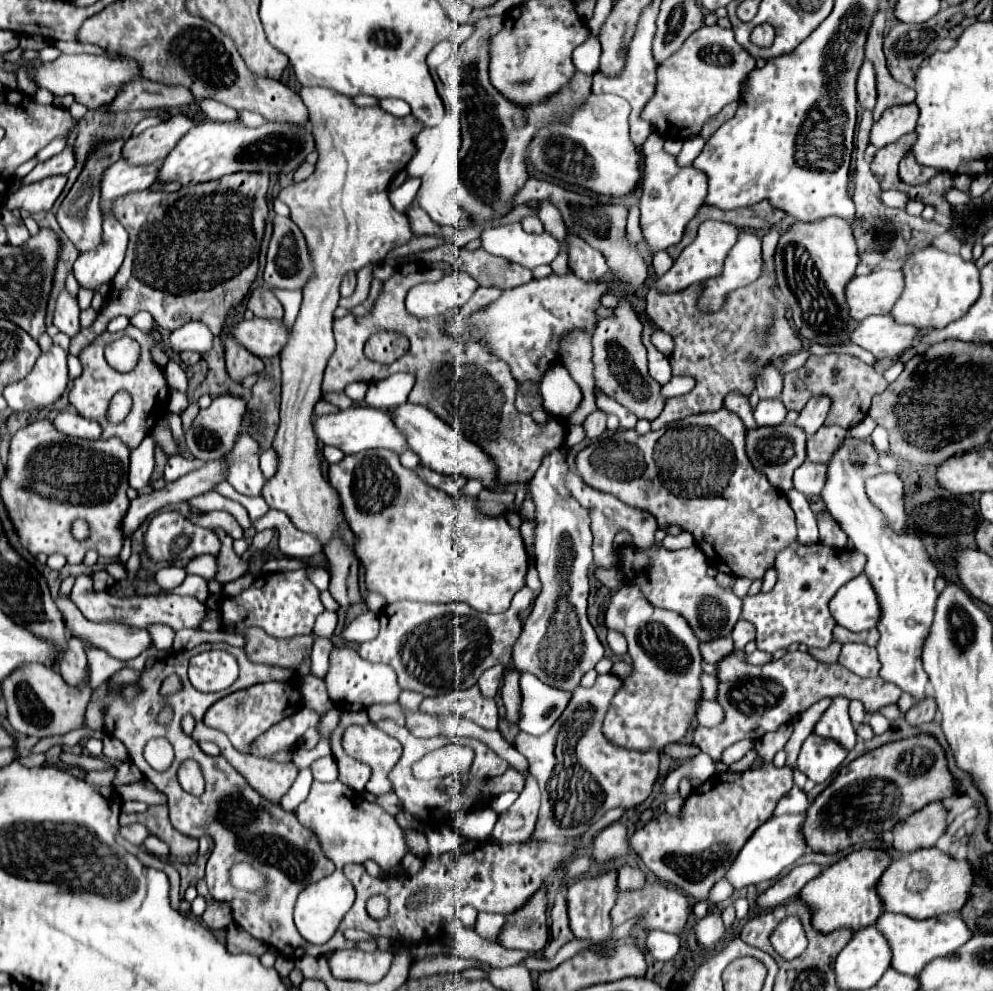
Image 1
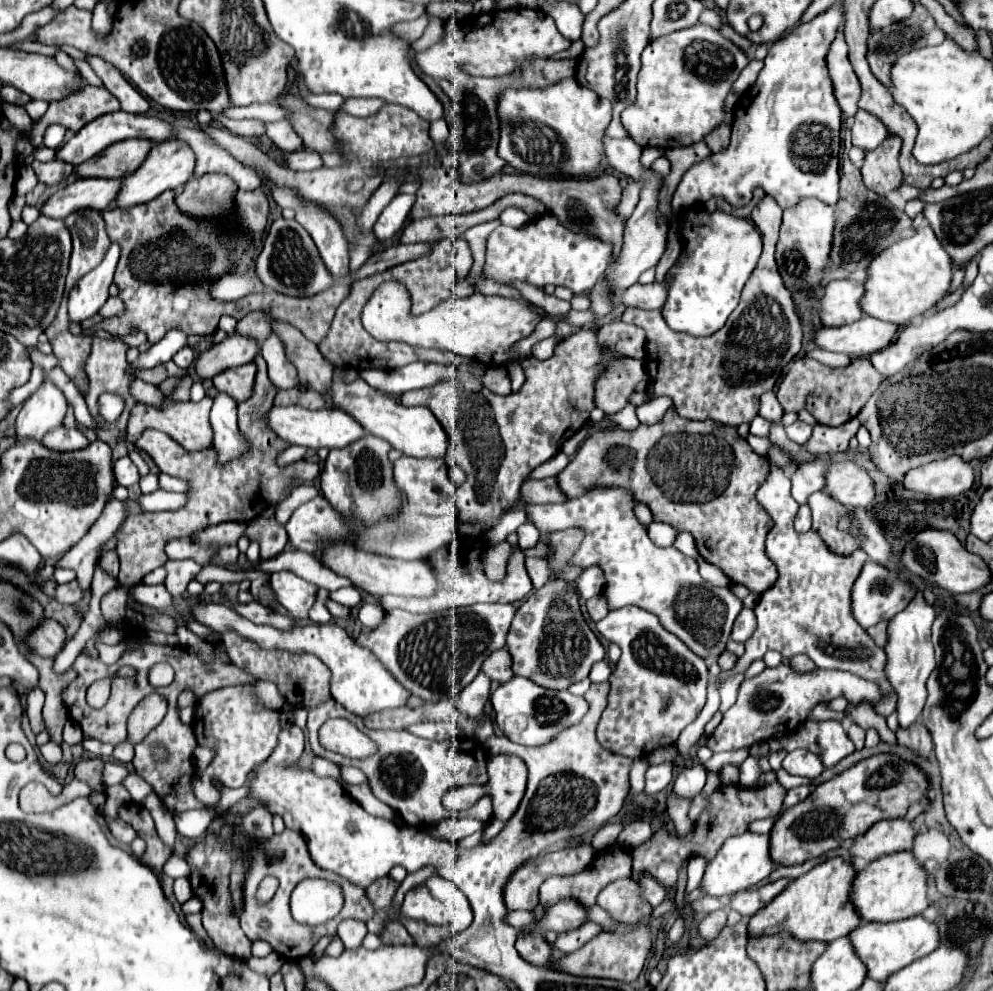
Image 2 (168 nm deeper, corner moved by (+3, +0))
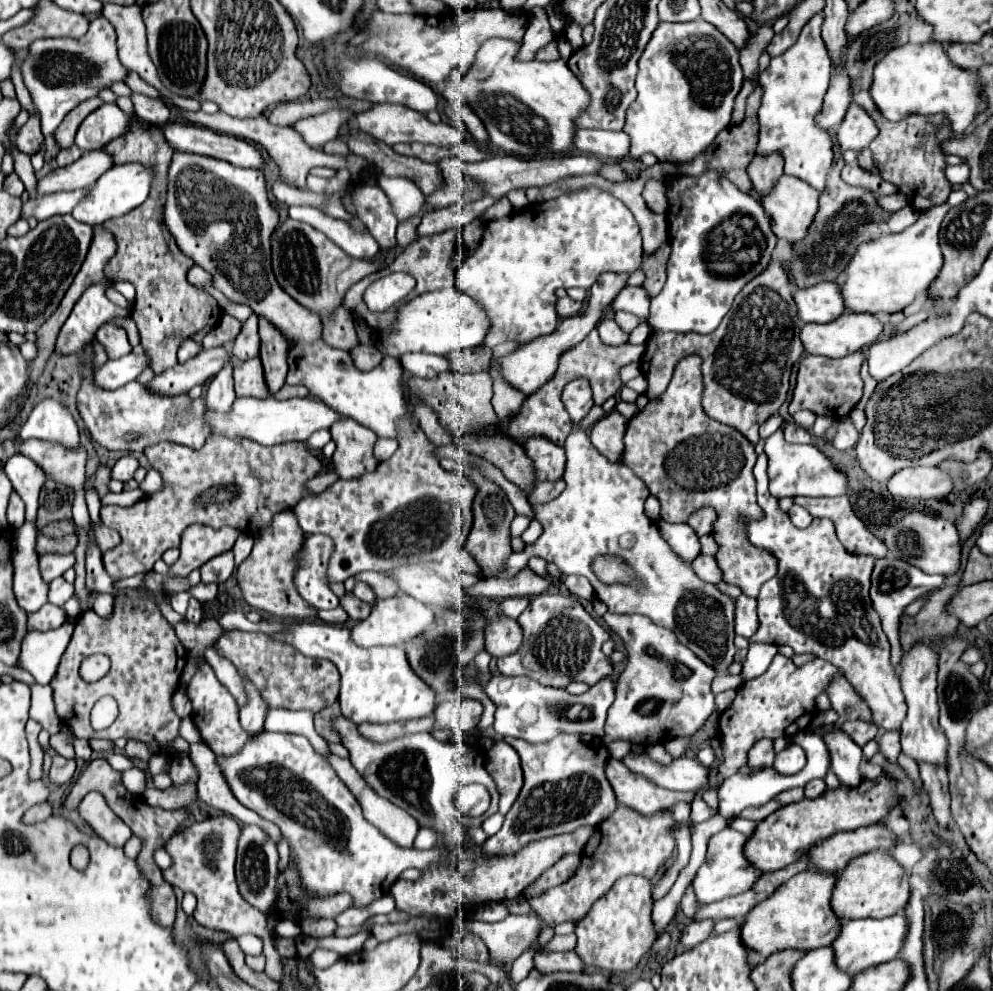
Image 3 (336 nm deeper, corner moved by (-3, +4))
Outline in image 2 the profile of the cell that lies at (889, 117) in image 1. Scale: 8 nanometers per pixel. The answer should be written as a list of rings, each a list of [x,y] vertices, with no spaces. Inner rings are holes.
[[[862,109],[854,117],[852,125],[852,143],[866,151],[876,149],[890,133],[886,133],[886,125],[878,121],[878,117],[870,117],[870,113],[862,113]]]

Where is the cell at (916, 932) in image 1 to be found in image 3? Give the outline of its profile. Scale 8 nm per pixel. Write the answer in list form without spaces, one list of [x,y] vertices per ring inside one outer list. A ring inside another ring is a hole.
[[[892,915],[884,919],[856,919],[856,921],[844,921],[840,927],[840,935],[832,943],[834,955],[836,955],[836,965],[844,969],[844,973],[856,975],[868,967],[888,963],[896,959],[902,939],[908,931],[908,923],[902,915]]]

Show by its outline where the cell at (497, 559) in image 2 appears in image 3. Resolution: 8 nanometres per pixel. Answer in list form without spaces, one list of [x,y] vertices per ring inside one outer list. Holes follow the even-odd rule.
[[[580,377],[576,381],[570,381],[562,391],[562,401],[564,401],[566,411],[572,417],[572,431],[564,443],[566,457],[568,457],[568,465],[566,465],[566,473],[564,473],[566,489],[550,503],[534,507],[536,519],[542,523],[544,533],[534,545],[528,545],[524,551],[512,553],[508,557],[506,569],[500,577],[502,579],[514,577],[528,563],[530,557],[538,555],[550,563],[556,563],[564,575],[572,573],[572,575],[588,577],[588,581],[594,587],[596,597],[608,605],[610,613],[638,613],[638,615],[650,617],[656,625],[672,629],[676,633],[678,641],[682,645],[686,645],[692,653],[696,653],[712,669],[716,669],[716,673],[726,673],[732,659],[734,659],[734,653],[736,653],[736,647],[734,647],[734,601],[730,597],[726,597],[724,593],[720,593],[716,589],[716,585],[700,581],[692,573],[690,563],[684,563],[676,553],[672,553],[672,549],[666,545],[666,541],[662,541],[662,537],[656,529],[656,523],[652,523],[644,515],[644,501],[650,495],[644,481],[640,481],[626,465],[612,465],[606,457],[602,457],[596,451],[596,447],[590,443],[588,433],[578,425],[584,419],[584,415],[590,411],[590,407],[594,405],[588,379]],[[600,553],[614,553],[614,555],[624,557],[628,561],[628,565],[634,569],[640,583],[632,583],[632,585],[604,585],[604,583],[600,583],[590,569],[592,559]]]

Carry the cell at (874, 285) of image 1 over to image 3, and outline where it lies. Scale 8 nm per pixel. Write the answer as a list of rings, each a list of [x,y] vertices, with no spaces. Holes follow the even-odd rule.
[[[824,281],[806,289],[794,289],[798,317],[804,323],[830,323],[844,313],[844,301],[836,283]]]

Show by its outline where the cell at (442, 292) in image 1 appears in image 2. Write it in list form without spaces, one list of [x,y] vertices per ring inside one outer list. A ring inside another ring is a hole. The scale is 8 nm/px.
[[[458,237],[454,241],[454,247],[456,247],[456,255],[454,255],[450,267],[452,267],[452,273],[454,273],[454,281],[460,281],[460,279],[468,277],[468,271],[472,267],[472,253],[470,253],[468,243],[462,237]]]

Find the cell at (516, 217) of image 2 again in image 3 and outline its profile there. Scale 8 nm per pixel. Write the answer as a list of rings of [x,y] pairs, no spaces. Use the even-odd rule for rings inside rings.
[[[512,189],[506,197],[508,197],[508,199],[510,199],[510,203],[514,205],[514,209],[522,209],[522,207],[526,207],[526,205],[528,205],[528,199],[526,199],[524,189]]]

